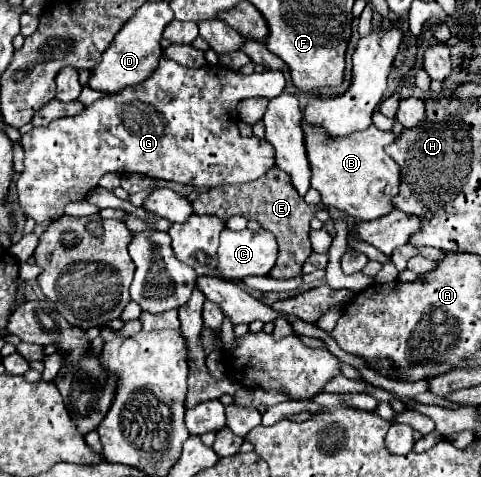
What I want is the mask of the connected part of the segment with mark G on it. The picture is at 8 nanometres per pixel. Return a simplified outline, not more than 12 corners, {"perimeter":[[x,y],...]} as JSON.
{"perimeter":[[188,69],[22,137],[36,225],[106,173],[208,189],[274,167],[238,133],[280,71]]}

